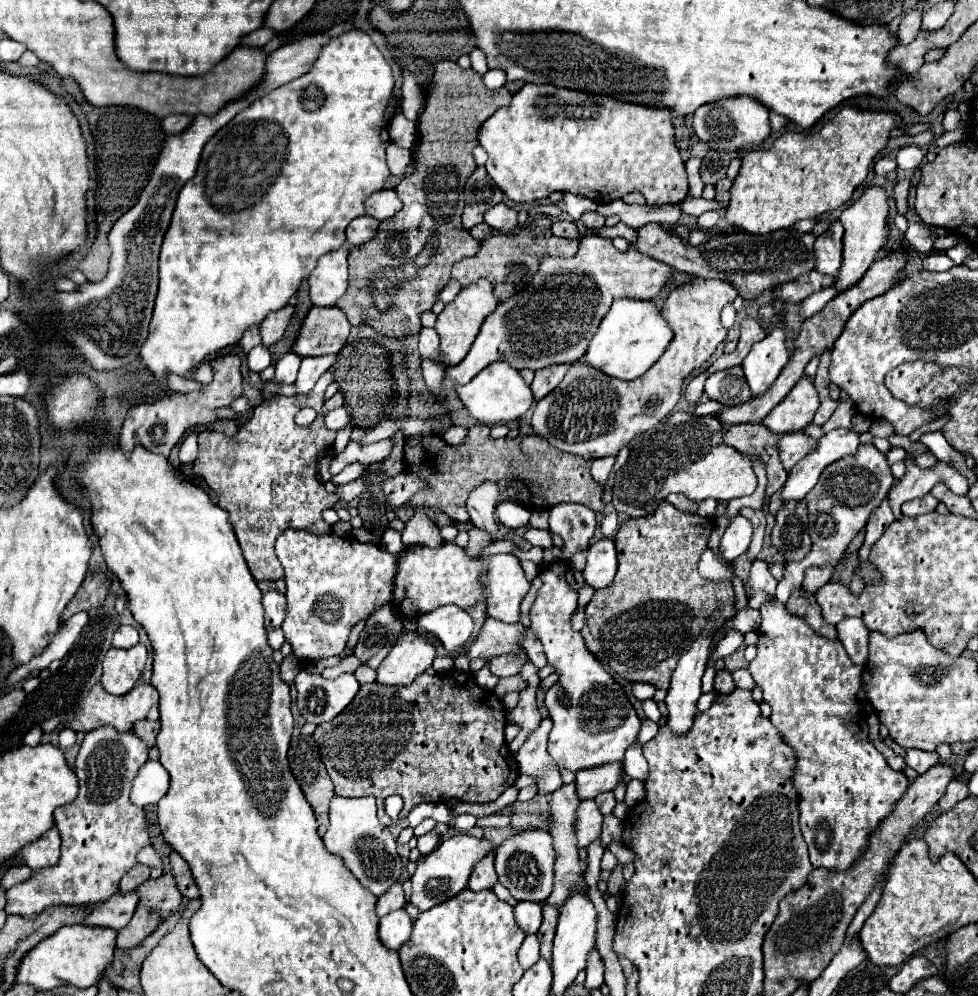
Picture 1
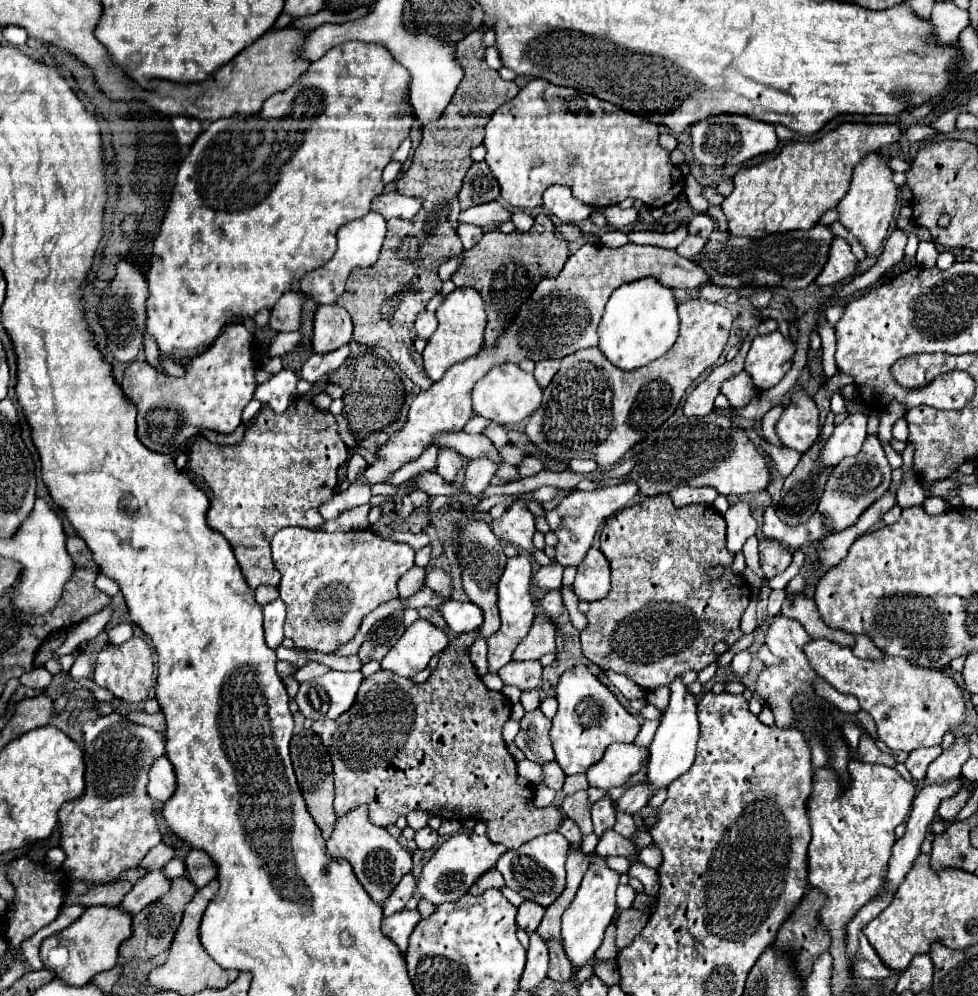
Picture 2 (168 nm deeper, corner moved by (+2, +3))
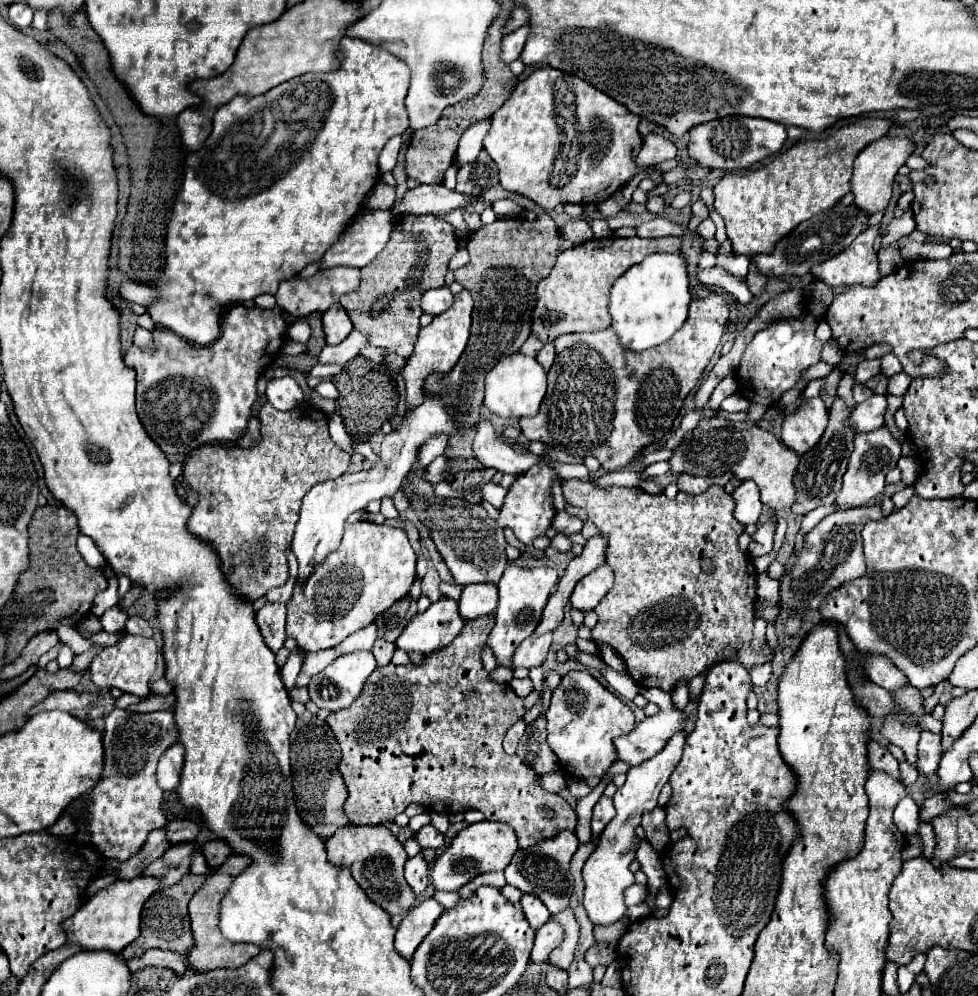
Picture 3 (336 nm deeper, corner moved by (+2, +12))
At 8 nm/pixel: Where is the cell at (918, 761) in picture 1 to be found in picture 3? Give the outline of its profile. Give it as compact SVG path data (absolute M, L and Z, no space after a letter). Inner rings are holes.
M921 732L919 754L917 754L917 770L919 774L935 774L939 758L941 758L941 736L935 732Z

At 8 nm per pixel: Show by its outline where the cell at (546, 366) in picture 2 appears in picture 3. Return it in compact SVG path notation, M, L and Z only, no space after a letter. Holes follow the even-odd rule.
M545 344L539 352L537 352L537 362L545 368L545 372L549 372L551 364L553 364L553 358L555 358L555 346L553 344Z

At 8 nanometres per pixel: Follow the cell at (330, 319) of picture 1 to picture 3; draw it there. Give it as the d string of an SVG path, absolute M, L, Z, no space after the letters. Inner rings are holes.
M341 306L329 308L329 312L323 314L323 332L325 332L327 344L343 342L351 334L351 330L353 330L353 324Z

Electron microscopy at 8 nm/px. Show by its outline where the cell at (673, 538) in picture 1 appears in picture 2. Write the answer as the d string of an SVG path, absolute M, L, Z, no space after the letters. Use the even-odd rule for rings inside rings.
M655 495L655 497L645 497L645 501L641 503L635 503L631 507L625 507L623 511L615 513L611 519L605 521L605 527L603 527L603 533L601 533L601 551L603 555L607 557L609 565L611 565L611 593L603 599L603 601L593 601L591 603L591 609L587 613L587 619L589 619L589 625L587 629L581 633L581 649L583 649L583 655L597 663L601 669L613 669L617 673L623 673L627 675L631 681L635 681L641 689L645 691L653 691L661 685L669 685L673 681L673 677L679 677L681 673L685 671L701 671L705 669L707 665L715 663L719 659L719 655L713 651L715 643L723 641L727 643L727 647L733 647L741 637L743 637L743 631L741 631L741 617L749 605L749 599L751 599L751 587L749 583L745 581L743 575L737 575L731 571L731 563L733 563L733 557L729 553L729 549L725 549L725 519L721 517L721 513L717 513L711 505L689 505L689 507L683 507L683 509L677 509L671 501L669 495ZM709 565L723 565L725 567L725 575L715 581L715 583L709 583L703 575L705 575L705 569Z

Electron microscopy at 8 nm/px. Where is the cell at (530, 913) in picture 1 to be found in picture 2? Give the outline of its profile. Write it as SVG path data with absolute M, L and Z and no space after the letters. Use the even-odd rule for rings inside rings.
M523 901L519 905L519 913L517 913L517 925L527 931L529 935L537 931L537 925L541 923L541 917L543 917L543 907L533 903L533 901Z

